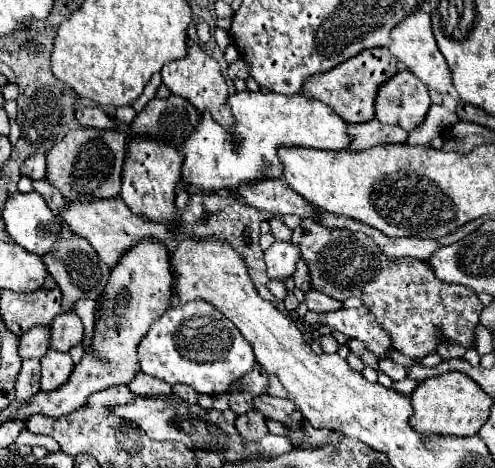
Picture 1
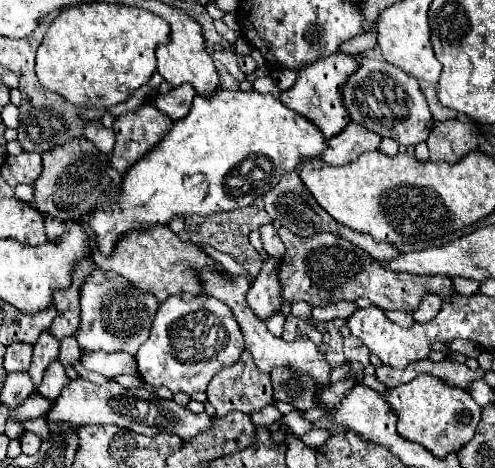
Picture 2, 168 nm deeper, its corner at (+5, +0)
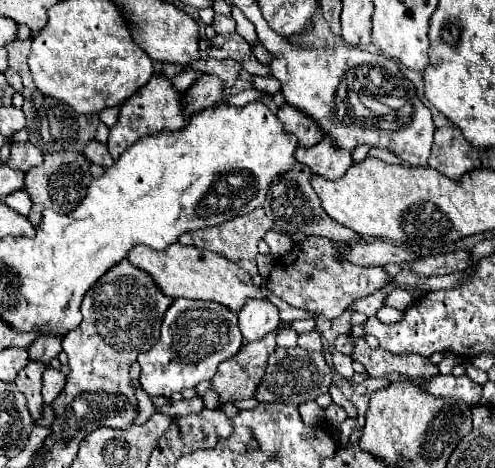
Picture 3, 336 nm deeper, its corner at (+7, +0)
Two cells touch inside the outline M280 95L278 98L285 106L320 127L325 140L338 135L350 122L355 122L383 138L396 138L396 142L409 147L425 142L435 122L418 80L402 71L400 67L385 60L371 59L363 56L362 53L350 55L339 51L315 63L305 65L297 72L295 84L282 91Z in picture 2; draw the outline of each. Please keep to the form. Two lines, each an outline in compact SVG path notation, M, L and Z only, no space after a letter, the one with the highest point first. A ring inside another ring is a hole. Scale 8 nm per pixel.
M339 51L329 55L329 57L319 59L315 63L305 65L297 72L295 84L282 91L278 98L289 109L307 117L320 127L325 140L331 139L350 123L347 107L344 106L343 88L351 74L354 74L356 68L358 68L362 56L362 53L350 55Z
M362 56L355 73L344 84L343 100L350 122L360 123L383 138L396 138L406 147L425 142L435 122L420 82L385 60Z

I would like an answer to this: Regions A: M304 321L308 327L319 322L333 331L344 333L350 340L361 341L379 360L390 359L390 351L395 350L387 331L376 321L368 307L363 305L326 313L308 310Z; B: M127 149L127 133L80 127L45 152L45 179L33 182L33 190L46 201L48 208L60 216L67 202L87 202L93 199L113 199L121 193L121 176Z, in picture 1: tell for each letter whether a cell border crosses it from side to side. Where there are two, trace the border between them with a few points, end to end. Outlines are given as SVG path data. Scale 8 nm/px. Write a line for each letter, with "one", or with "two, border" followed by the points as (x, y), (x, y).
A: one
B: two, border (45, 177), (59, 191), (66, 202)

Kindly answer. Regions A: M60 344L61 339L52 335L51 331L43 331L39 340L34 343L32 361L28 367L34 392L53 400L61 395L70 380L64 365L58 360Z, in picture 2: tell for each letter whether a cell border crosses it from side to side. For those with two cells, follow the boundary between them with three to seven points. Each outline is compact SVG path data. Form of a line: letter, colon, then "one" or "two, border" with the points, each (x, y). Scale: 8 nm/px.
A: two, border (57, 360), (53, 360), (43, 371), (37, 386), (38, 391)

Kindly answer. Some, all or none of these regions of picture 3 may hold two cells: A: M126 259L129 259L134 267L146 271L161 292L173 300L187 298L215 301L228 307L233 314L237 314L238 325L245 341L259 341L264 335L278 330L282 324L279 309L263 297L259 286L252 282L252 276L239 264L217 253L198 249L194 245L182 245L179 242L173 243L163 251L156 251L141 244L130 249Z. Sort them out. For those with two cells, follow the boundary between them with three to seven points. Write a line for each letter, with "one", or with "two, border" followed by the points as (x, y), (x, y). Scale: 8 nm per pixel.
A: two, border (263, 298), (250, 298), (237, 314)

